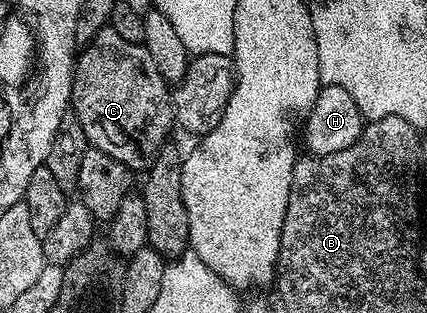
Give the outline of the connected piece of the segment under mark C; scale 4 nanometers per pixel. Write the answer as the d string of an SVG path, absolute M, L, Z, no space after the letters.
M112 28L101 29L90 44L77 54L74 62L74 82L70 88L72 112L77 117L80 127L84 127L87 142L93 148L112 155L120 163L124 163L131 171L146 171L163 152L166 136L170 128L175 128L174 102L172 89L156 71L156 63L152 55L148 55L143 44L128 43L128 39L116 35Z

